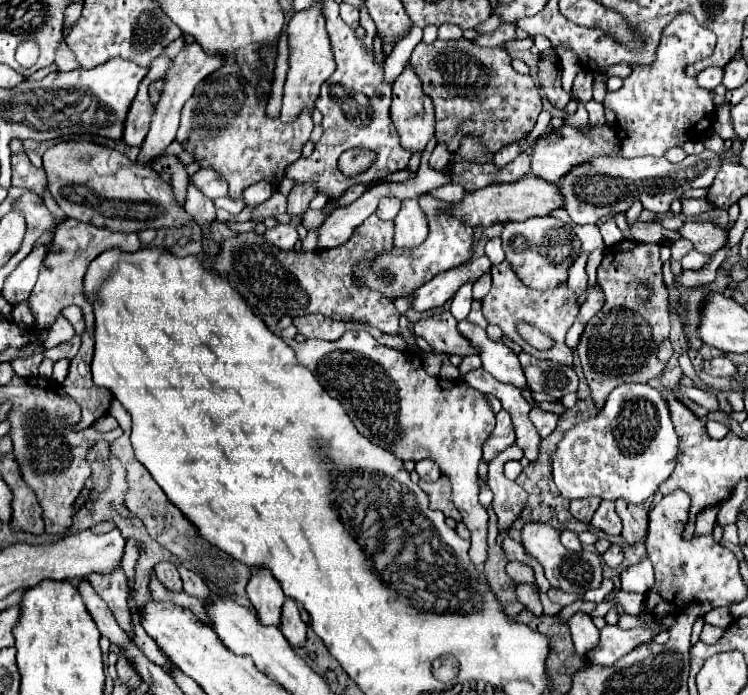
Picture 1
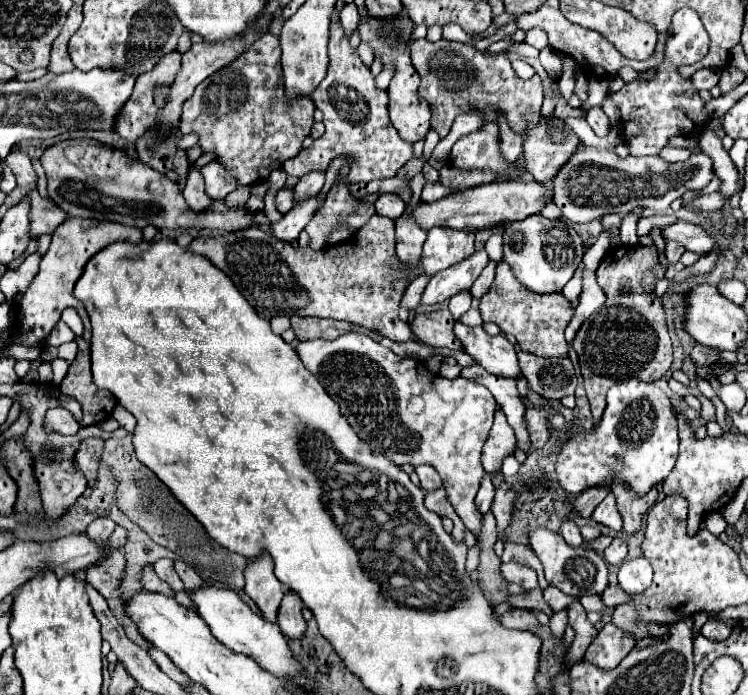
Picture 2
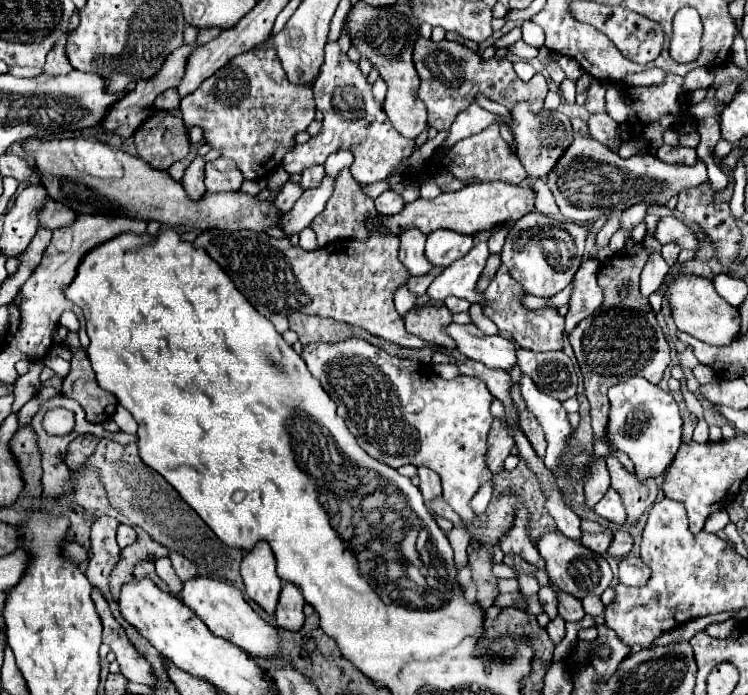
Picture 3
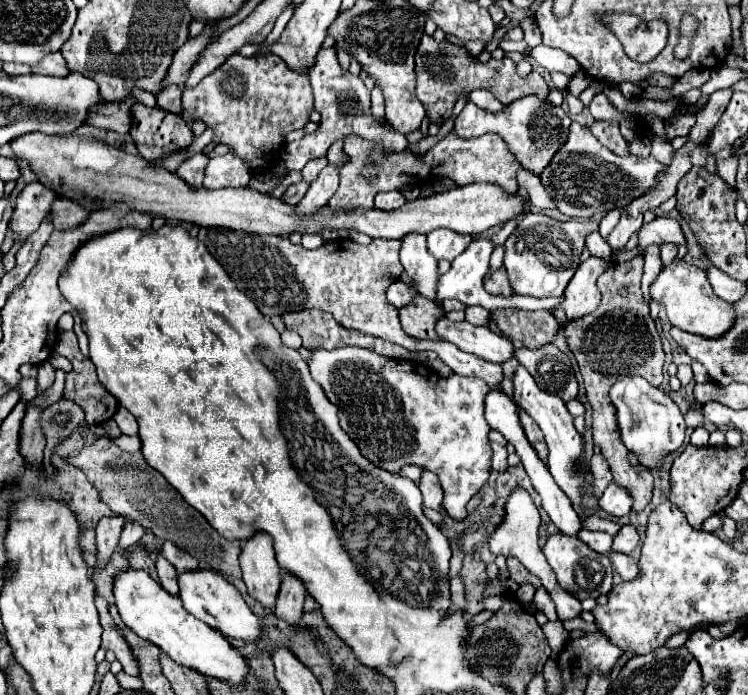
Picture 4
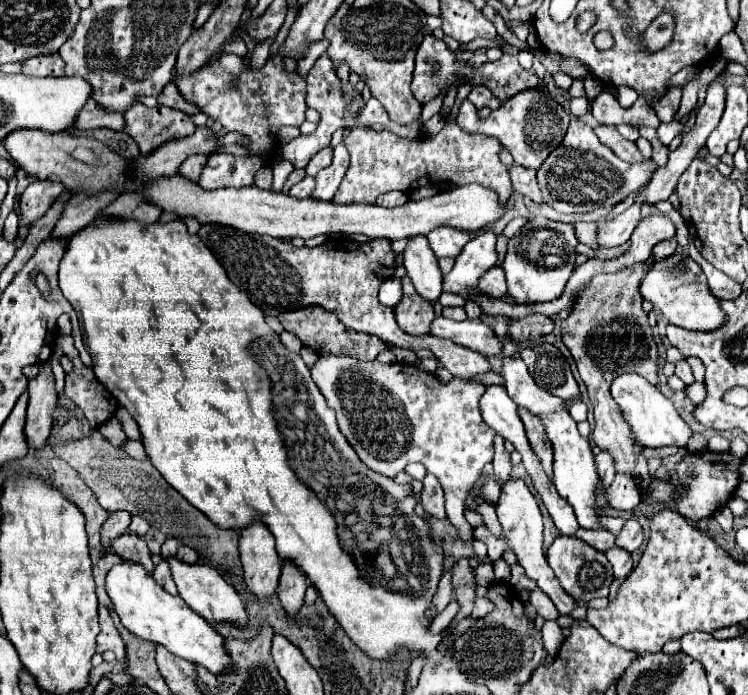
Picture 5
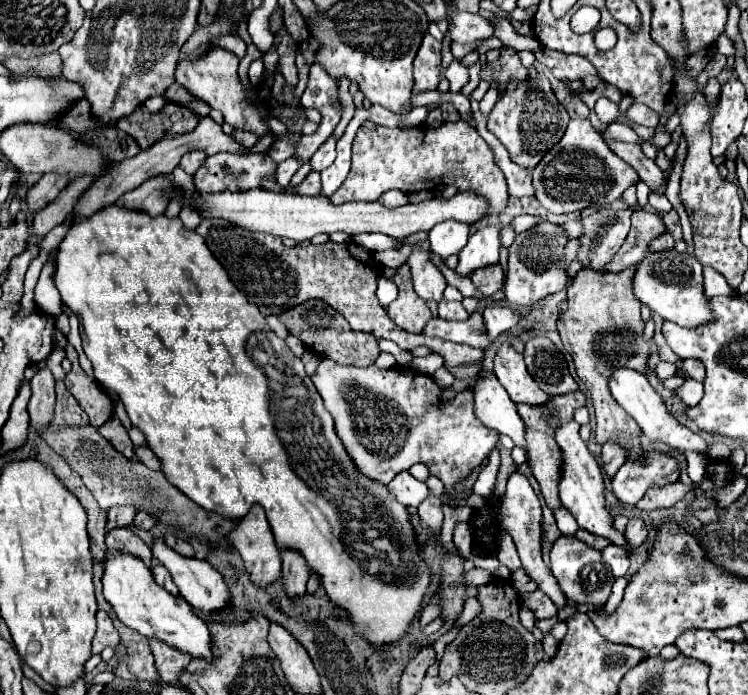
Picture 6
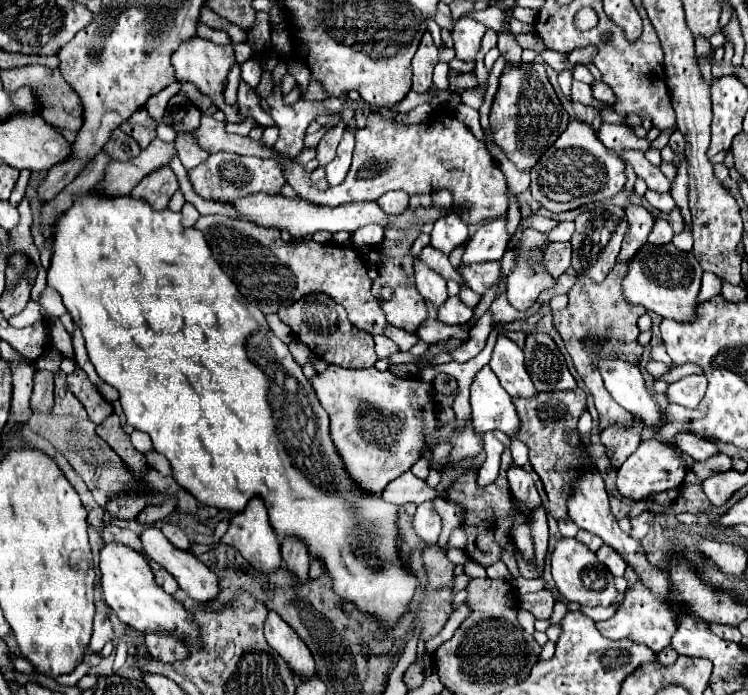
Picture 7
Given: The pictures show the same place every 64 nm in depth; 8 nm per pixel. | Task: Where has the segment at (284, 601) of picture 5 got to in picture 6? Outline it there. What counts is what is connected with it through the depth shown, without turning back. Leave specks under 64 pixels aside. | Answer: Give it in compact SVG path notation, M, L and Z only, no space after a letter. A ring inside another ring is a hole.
M282 550L282 586L284 592L290 600L302 598L306 594L306 582L310 578L310 570L304 562L302 556L298 556L298 552L294 550Z

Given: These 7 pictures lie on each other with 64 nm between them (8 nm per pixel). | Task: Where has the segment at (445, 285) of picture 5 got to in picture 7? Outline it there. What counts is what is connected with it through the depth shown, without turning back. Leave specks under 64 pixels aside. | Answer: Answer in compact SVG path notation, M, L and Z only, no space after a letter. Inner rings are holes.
M494 220L490 224L484 224L466 242L464 256L462 256L462 266L500 260L502 254L506 252L506 246L508 246L506 220Z

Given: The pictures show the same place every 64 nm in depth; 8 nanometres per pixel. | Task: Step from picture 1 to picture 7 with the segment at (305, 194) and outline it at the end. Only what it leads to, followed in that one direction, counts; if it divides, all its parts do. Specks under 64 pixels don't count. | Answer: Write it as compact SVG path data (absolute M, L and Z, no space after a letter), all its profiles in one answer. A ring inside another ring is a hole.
M336 124L328 136L324 136L324 140L320 140L318 148L316 148L316 160L318 160L318 166L326 166L334 156L336 156L336 146L344 134L344 124Z

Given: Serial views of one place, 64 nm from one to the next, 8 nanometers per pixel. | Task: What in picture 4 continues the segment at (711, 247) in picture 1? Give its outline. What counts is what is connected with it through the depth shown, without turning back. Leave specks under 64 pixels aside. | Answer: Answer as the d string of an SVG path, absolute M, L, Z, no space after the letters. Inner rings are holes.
M658 216L656 220L652 220L650 224L644 224L640 228L640 242L638 242L640 252L638 254L642 256L644 248L650 244L666 244L666 242L686 246L686 238L684 238L680 224L674 218Z

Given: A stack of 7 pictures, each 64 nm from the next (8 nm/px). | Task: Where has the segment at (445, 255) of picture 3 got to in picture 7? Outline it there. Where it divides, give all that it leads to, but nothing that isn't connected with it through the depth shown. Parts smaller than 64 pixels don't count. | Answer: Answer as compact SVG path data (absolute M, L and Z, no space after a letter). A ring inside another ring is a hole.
M456 214L440 218L430 234L430 244L444 254L450 254L454 248L466 244L466 240L468 240L468 226Z

